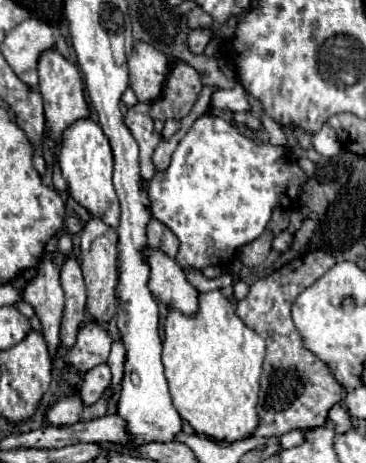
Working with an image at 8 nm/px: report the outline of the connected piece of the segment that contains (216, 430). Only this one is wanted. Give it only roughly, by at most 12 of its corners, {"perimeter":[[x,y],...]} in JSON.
{"perimeter":[[221,291],[169,307],[163,367],[195,431],[239,441],[265,341]]}

